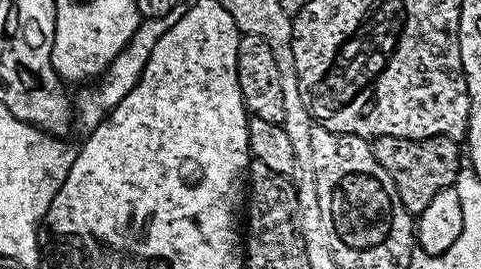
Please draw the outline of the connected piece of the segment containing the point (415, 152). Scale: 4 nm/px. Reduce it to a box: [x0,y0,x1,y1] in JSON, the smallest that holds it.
[372,135,462,217]

